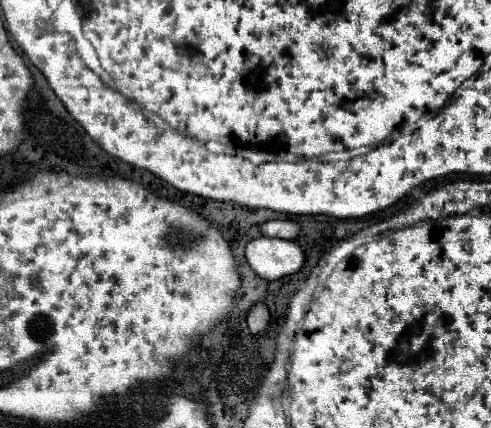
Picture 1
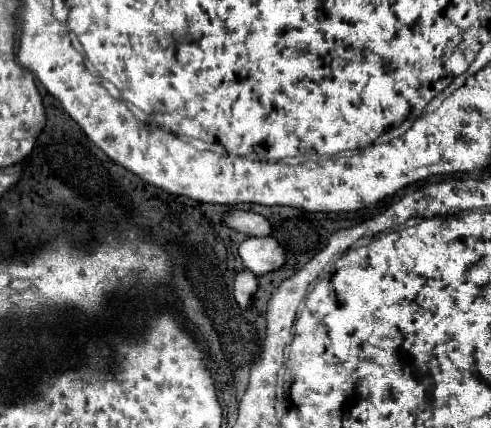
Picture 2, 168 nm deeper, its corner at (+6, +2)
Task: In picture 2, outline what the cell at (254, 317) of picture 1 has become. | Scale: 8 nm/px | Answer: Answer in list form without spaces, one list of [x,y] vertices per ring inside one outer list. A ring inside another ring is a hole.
[[[244,268],[234,276],[234,298],[240,304],[240,308],[252,306],[256,288],[258,288],[258,278],[250,270]]]

